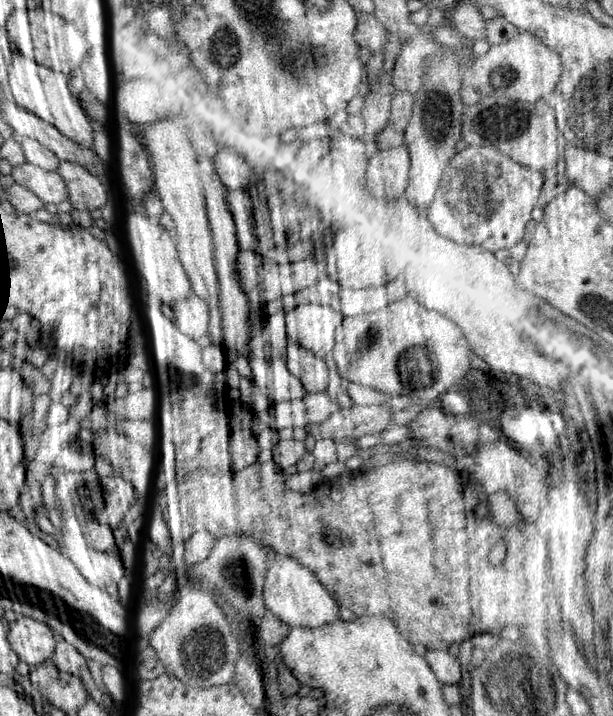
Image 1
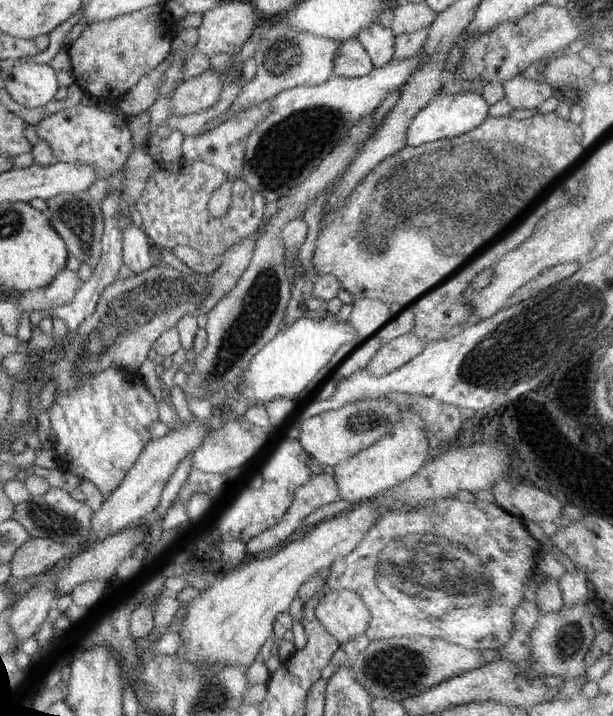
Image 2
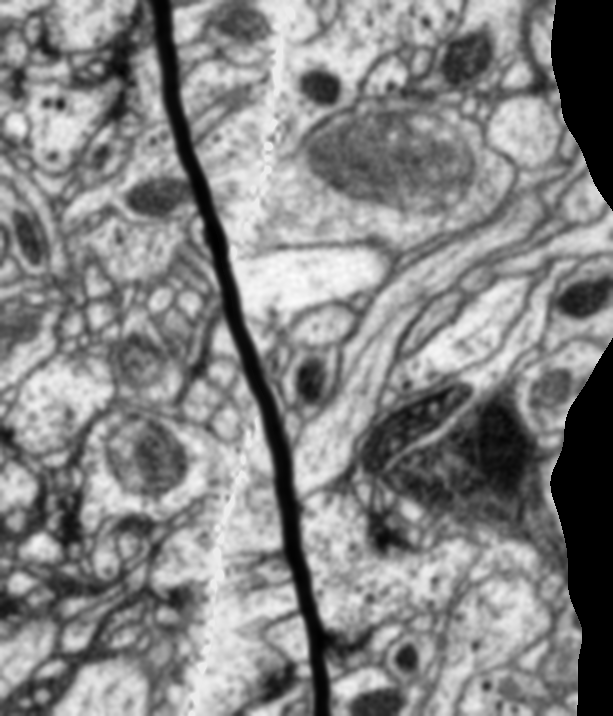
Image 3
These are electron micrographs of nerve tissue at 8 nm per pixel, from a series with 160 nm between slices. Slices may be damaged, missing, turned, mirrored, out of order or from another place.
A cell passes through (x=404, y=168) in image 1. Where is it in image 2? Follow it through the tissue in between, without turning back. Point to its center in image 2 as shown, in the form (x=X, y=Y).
(x=342, y=614)

